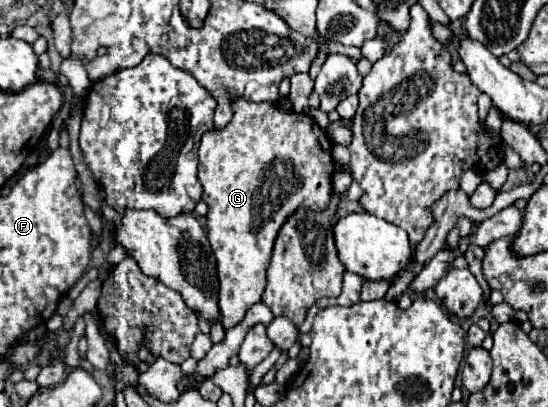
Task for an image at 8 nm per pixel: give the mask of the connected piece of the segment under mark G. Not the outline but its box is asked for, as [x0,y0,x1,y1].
[198,100,334,330]

